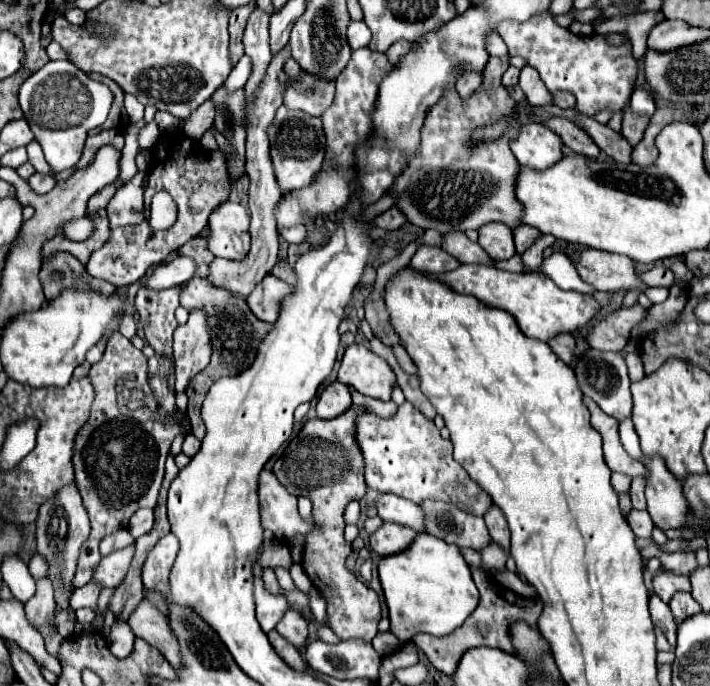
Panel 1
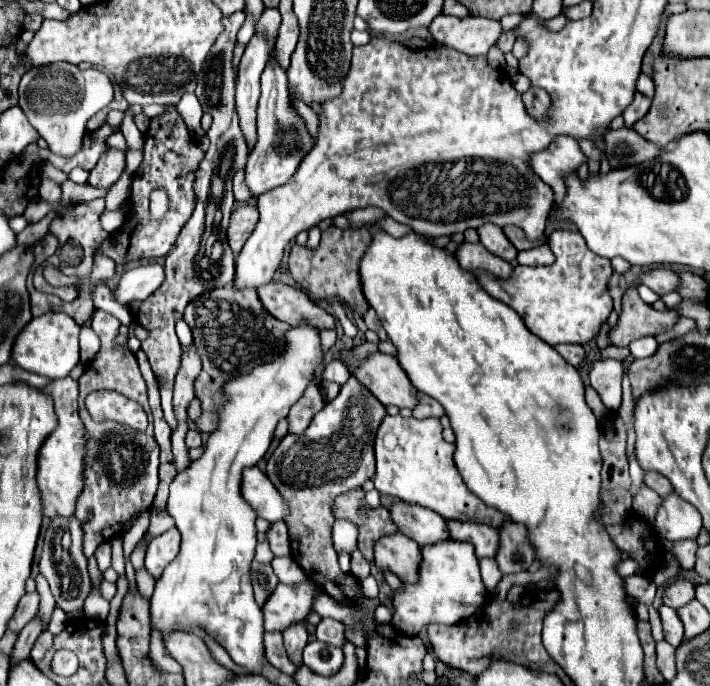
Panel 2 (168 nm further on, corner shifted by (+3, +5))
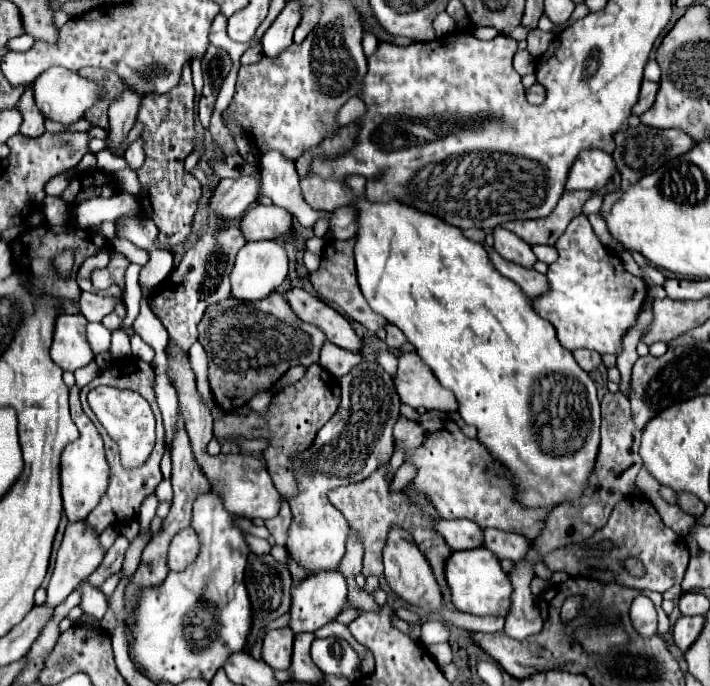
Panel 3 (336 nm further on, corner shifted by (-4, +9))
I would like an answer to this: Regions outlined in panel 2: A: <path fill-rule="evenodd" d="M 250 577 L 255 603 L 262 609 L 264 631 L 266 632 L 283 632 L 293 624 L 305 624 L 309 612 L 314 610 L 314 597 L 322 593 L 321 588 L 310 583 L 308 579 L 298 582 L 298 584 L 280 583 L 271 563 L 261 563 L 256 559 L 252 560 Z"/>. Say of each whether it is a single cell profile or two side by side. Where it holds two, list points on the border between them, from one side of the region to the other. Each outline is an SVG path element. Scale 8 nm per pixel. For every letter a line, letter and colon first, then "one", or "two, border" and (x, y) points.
A: two, border (280, 583), (267, 596), (262, 609)

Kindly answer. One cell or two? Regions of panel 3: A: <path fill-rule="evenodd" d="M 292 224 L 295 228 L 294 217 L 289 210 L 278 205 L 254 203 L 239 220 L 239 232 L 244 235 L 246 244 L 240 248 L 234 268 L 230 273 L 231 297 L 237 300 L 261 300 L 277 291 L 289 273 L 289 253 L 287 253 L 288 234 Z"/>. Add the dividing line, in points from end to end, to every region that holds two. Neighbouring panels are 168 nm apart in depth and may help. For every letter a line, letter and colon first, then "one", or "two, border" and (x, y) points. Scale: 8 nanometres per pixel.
A: two, border (285, 239), (264, 238), (246, 241)

